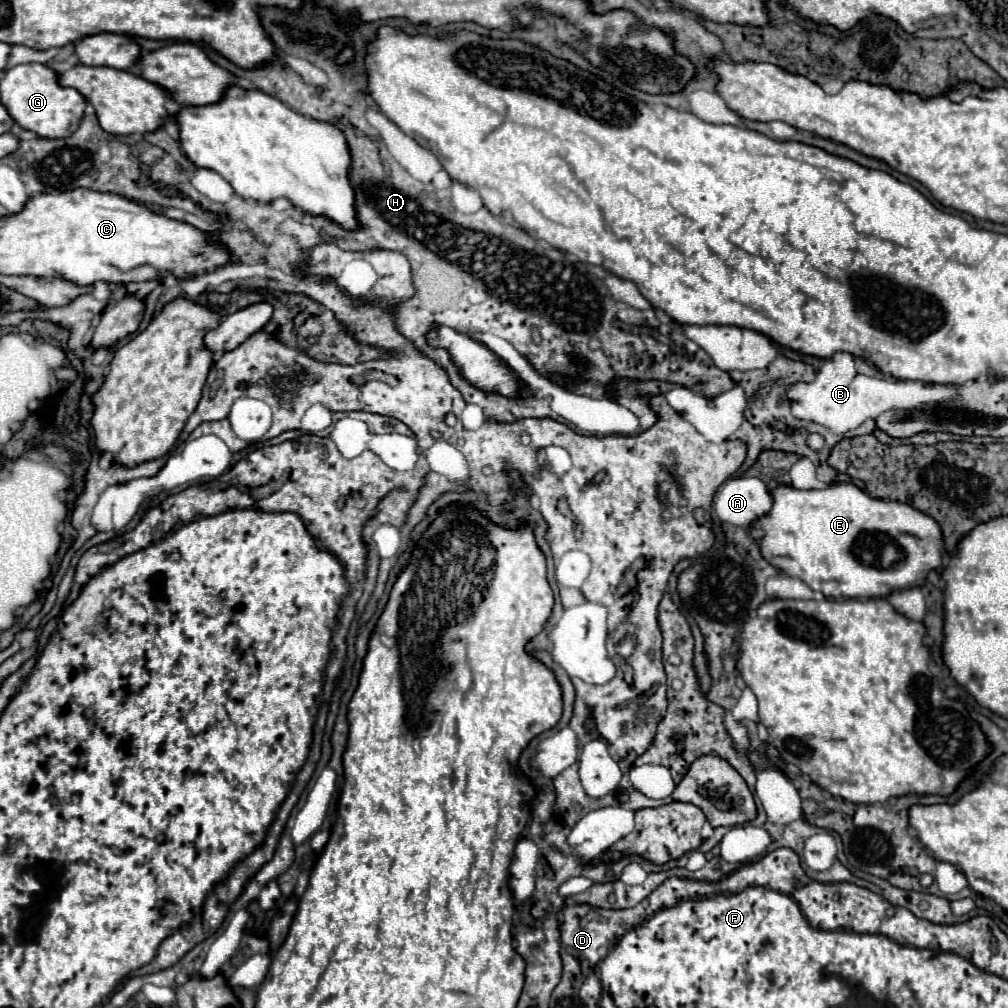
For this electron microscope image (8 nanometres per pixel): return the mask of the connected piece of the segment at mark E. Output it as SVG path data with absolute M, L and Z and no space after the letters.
M832 482L822 490L798 490L792 486L778 486L770 490L772 494L772 508L770 512L766 512L762 518L756 518L750 522L752 528L762 530L762 538L760 538L760 554L762 558L780 568L786 576L794 576L798 580L802 580L808 588L812 588L814 592L822 592L824 596L844 596L844 598L882 598L888 596L892 590L896 588L910 588L910 586L920 586L926 578L926 574L934 568L940 566L940 558L944 552L944 542L942 542L942 532L938 530L938 524L934 522L934 518L926 518L926 514L922 514L920 510L914 510L908 504L900 504L894 500L878 500L878 498L870 498L866 492L862 492L858 486L854 484L846 484L846 482Z

